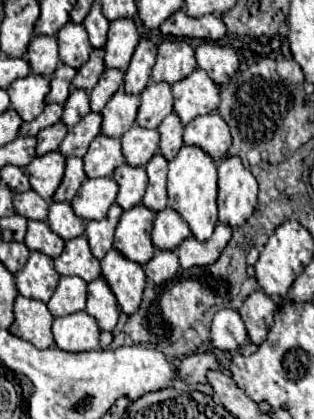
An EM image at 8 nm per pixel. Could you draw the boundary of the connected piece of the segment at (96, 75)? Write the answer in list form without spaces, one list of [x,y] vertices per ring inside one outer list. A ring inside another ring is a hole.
[[[92,49],[88,63],[78,69],[72,85],[76,89],[84,89],[88,93],[88,91],[92,91],[96,87],[96,83],[98,83],[104,69],[106,69],[104,67],[104,51],[102,49]]]

